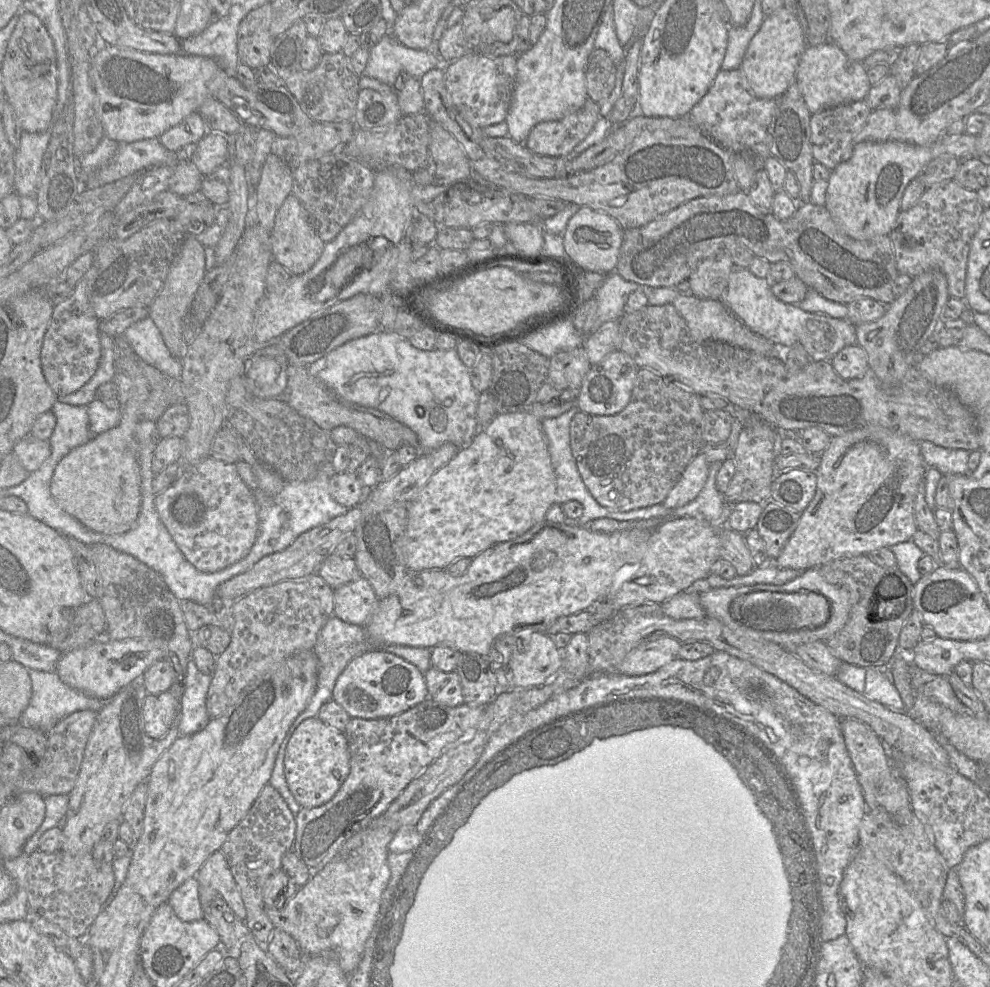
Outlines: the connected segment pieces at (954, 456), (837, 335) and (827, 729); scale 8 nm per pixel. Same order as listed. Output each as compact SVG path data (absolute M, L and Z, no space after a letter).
M929 441L919 442L920 452L928 467L936 467L942 475L946 473L968 475L970 452L965 449L952 449L938 446Z
M748 268L732 269L722 300L730 311L751 331L788 349L801 344L810 357L810 361L829 361L844 347L857 343L855 325L847 319L830 317L823 313L810 313L800 309L797 304L784 303L771 291L767 278L758 278Z
M715 651L709 656L698 660L675 658L655 672L629 676L617 671L593 674L582 680L577 686L558 693L541 706L508 719L494 732L479 759L464 776L442 792L426 808L415 825L422 835L432 822L442 813L459 788L498 750L513 742L522 735L568 713L577 712L598 704L630 697L656 697L681 700L711 709L716 713L744 726L750 733L758 737L773 750L782 762L792 784L797 792L801 809L810 829L817 854L818 872L821 886L824 913L821 924L822 942L834 940L846 933L847 921L839 901L839 889L844 872L859 849L859 826L866 814L867 805L862 787L858 781L850 754L845 744L841 729L841 718L838 718L824 707L814 703L796 689L756 665L730 655L727 652Z

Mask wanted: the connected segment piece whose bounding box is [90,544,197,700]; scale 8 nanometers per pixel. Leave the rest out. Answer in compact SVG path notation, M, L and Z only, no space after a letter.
M95 544L90 546L90 549L102 585L102 594L97 599L106 617L107 639L126 640L140 638L152 641L162 650L164 659L170 662L175 671L175 679L168 691L180 700L185 688L187 663L191 658L193 648L197 645L194 641L193 633L188 630L185 624L181 601L173 595L158 573L135 557L105 544Z

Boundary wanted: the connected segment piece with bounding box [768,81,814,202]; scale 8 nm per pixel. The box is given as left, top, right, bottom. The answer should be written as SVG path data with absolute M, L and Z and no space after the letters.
M796 81L777 100L777 110L768 127L770 155L778 159L796 177L800 187L800 202L809 201L814 182L812 175L814 159L810 128L812 114L806 106Z

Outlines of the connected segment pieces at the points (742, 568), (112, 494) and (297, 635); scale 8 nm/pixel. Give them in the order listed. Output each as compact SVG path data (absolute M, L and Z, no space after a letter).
M723 526L719 528L719 538L720 558L731 563L737 575L749 574L755 566L745 542L745 535Z
M117 352L117 362L132 381L130 396L120 408L120 422L65 455L56 466L50 483L52 497L65 512L88 529L108 535L126 533L137 524L141 509L137 426L143 420L142 408L151 391L149 381L135 361Z
M307 578L282 581L254 590L232 602L231 642L216 658L206 696L210 718L223 715L254 680L290 655L313 650L326 616L313 596Z

